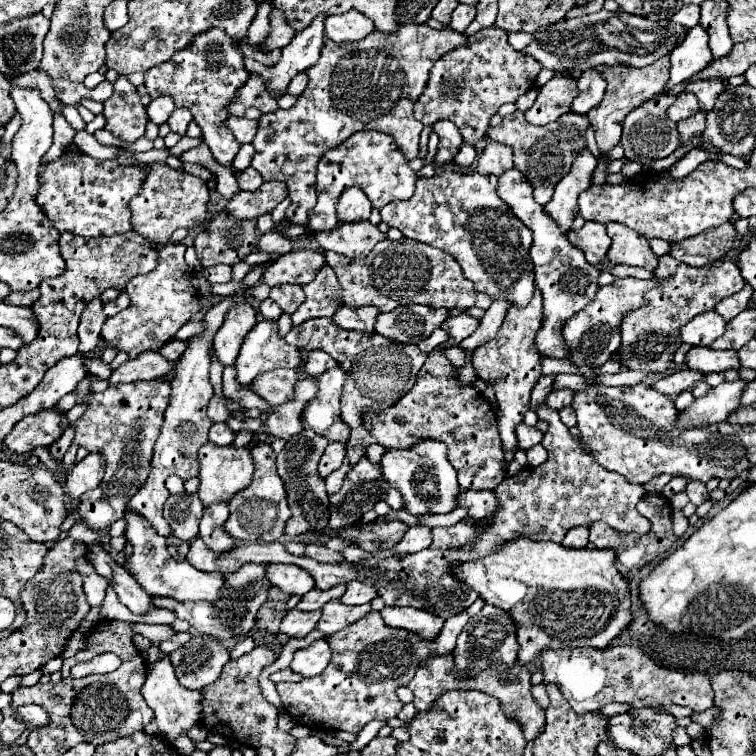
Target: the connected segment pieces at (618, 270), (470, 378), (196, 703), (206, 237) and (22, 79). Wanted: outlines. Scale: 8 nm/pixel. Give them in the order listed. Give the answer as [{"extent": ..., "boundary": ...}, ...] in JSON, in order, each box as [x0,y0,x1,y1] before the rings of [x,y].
[{"extent":[610,266,652,280],"boundary":[[[612,266],[610,274],[614,278],[640,278],[640,280],[648,280],[652,274],[642,270],[642,268],[634,268],[634,266]]]},{"extent":[458,362,476,384],"boundary":[[[468,362],[464,368],[458,368],[458,382],[460,384],[474,384],[476,372],[472,368],[472,362]]]},{"extent":[142,656,204,742],"boundary":[[[162,656],[158,662],[154,662],[150,666],[144,688],[142,688],[142,696],[148,702],[148,706],[154,710],[158,730],[160,730],[162,738],[166,738],[168,742],[174,742],[182,732],[188,732],[200,720],[204,694],[202,692],[192,692],[192,690],[186,690],[184,686],[180,686],[168,656]]]},{"extent":[194,210,258,268],"boundary":[[[224,210],[216,212],[208,222],[208,232],[200,232],[194,240],[198,260],[204,268],[216,264],[242,262],[258,244],[256,222],[232,220]]]},{"extent":[14,70,62,114],"boundary":[[[32,70],[28,74],[20,74],[14,78],[14,82],[22,88],[38,88],[40,90],[40,96],[44,100],[48,100],[48,106],[52,108],[54,114],[62,114],[62,106],[60,106],[60,100],[56,98],[54,94],[54,88],[52,88],[52,80],[44,74],[44,72],[38,72],[38,70]]]}]

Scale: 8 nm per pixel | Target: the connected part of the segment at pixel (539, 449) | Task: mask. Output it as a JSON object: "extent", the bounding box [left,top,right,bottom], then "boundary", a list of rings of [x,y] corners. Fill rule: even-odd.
{"extent":[526,444,548,466],"boundary":[[[542,444],[532,446],[526,454],[528,454],[528,464],[530,466],[540,466],[544,460],[548,460],[548,450]]]}

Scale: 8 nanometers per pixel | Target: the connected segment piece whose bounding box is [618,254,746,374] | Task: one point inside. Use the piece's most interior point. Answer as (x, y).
(650, 335)

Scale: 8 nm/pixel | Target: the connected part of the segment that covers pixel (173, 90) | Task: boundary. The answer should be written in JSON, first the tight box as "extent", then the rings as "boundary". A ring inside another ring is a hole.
{"extent":[144,28,250,164],"boundary":[[[212,28],[196,34],[192,44],[176,52],[168,64],[158,64],[156,68],[144,72],[144,86],[152,100],[168,94],[174,98],[178,108],[188,108],[196,124],[202,128],[204,142],[210,146],[212,156],[220,164],[230,164],[240,150],[240,144],[226,128],[228,106],[236,98],[236,92],[246,84],[248,76],[250,74],[244,68],[244,54],[240,52],[240,40],[228,36],[220,28]]]}

